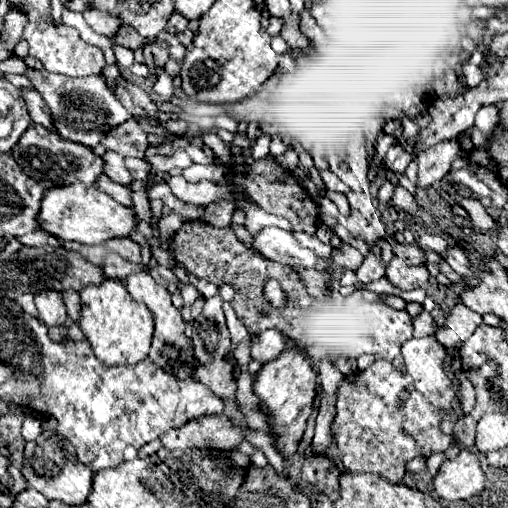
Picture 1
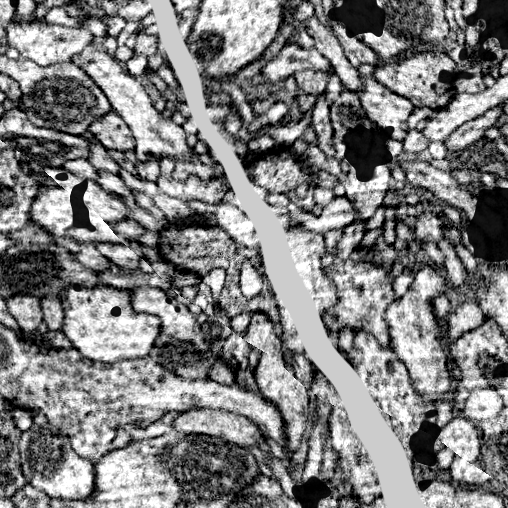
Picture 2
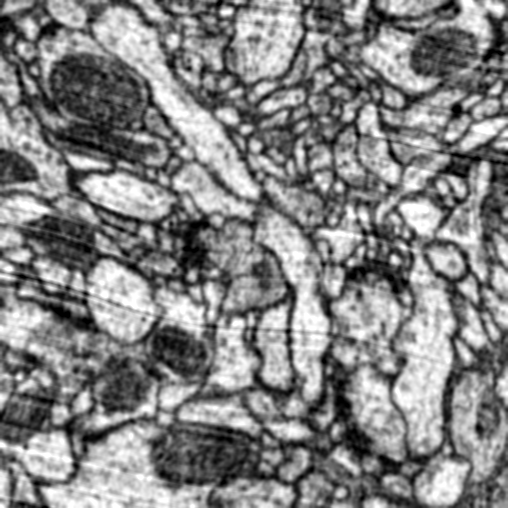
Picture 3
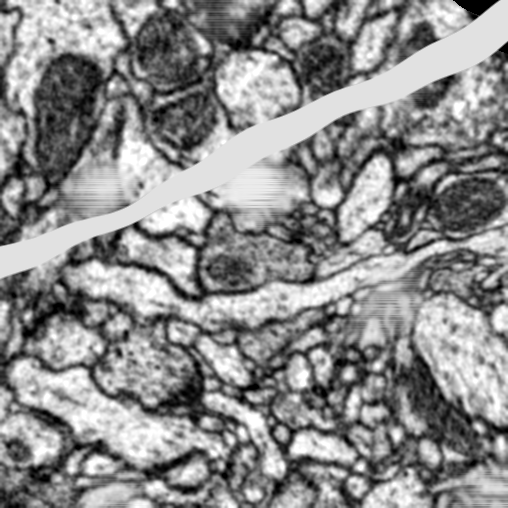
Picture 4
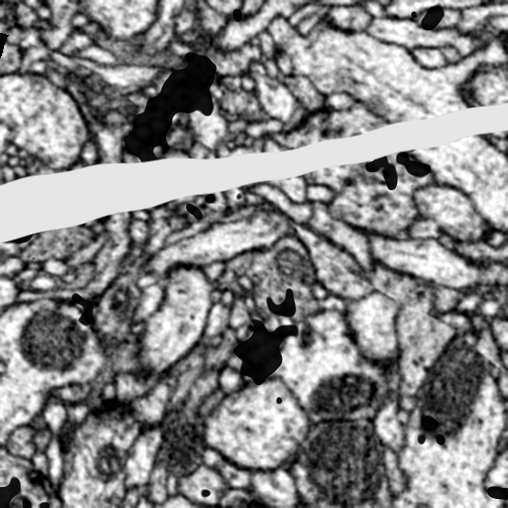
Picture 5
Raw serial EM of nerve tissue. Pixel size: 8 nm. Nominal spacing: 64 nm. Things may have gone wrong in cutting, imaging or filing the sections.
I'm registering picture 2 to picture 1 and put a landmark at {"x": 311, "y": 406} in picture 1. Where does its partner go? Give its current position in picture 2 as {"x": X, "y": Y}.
{"x": 302, "y": 416}

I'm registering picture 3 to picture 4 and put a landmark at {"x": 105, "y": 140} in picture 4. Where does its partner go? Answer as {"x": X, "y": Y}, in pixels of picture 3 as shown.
{"x": 220, "y": 413}

